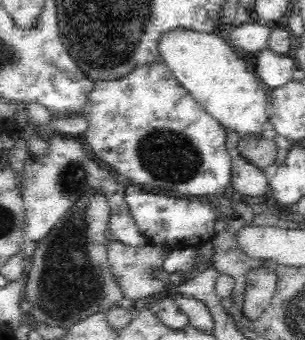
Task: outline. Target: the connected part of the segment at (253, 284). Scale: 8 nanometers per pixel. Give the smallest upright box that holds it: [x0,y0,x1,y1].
[243,266,278,322]

